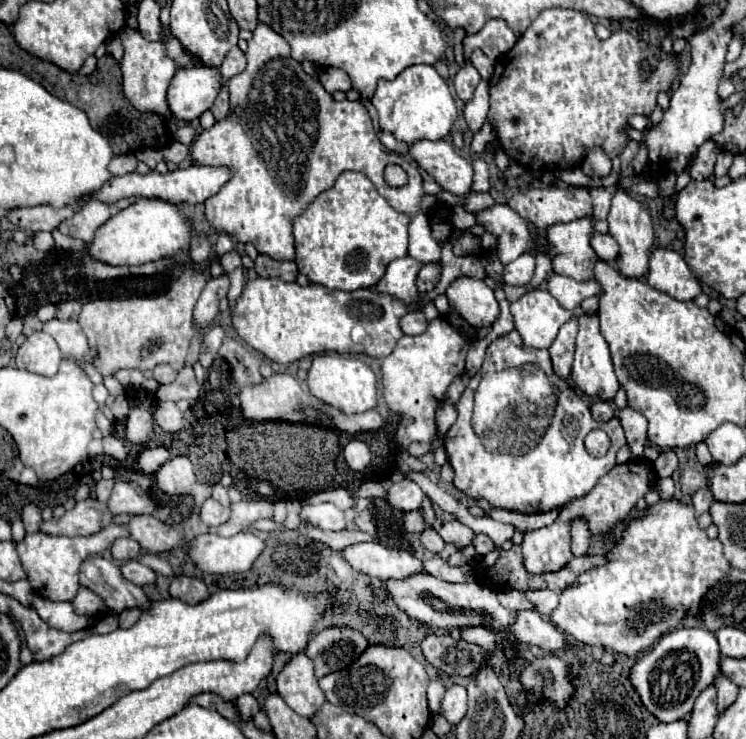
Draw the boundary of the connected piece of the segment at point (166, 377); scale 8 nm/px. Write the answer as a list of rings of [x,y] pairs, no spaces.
[[[160,364],[154,368],[154,380],[158,384],[170,384],[176,378],[176,372],[168,364]]]

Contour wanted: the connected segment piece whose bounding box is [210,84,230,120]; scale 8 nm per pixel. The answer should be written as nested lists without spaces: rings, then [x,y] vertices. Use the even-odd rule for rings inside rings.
[[[226,84],[220,88],[220,92],[218,92],[218,96],[216,96],[216,100],[214,100],[214,104],[212,104],[212,114],[214,114],[214,118],[216,120],[222,120],[226,114],[228,114],[228,88],[226,88]]]

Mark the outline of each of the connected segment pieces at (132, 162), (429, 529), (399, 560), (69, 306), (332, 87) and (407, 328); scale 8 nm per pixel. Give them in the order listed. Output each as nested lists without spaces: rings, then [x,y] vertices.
[[[134,154],[114,156],[114,158],[112,158],[112,164],[108,164],[108,170],[110,170],[114,176],[122,176],[122,174],[134,172],[134,170],[136,170],[136,158],[134,158]]]
[[[424,520],[424,530],[422,530],[422,544],[426,550],[430,552],[440,552],[444,548],[444,540],[440,538],[440,534],[434,530],[430,520]]]
[[[376,542],[354,544],[342,550],[342,554],[352,564],[352,568],[368,576],[376,576],[380,580],[390,580],[390,578],[402,580],[402,578],[424,572],[422,560],[418,560],[410,552],[386,548]]]
[[[68,300],[68,302],[60,302],[56,304],[56,318],[58,320],[76,320],[80,314],[82,304],[76,300]]]
[[[326,68],[320,72],[320,82],[322,86],[328,90],[328,92],[348,92],[352,88],[350,80],[348,80],[348,74],[340,68]]]
[[[416,310],[416,312],[406,314],[400,320],[400,326],[402,326],[402,332],[404,334],[422,334],[428,328],[428,322],[424,318],[424,312],[422,310]]]

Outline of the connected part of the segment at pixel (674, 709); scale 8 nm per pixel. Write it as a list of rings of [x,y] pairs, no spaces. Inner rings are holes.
[[[700,626],[678,628],[662,636],[658,644],[632,666],[630,684],[636,688],[644,708],[660,722],[676,722],[692,710],[698,694],[714,682],[718,672],[720,648],[716,636]]]

